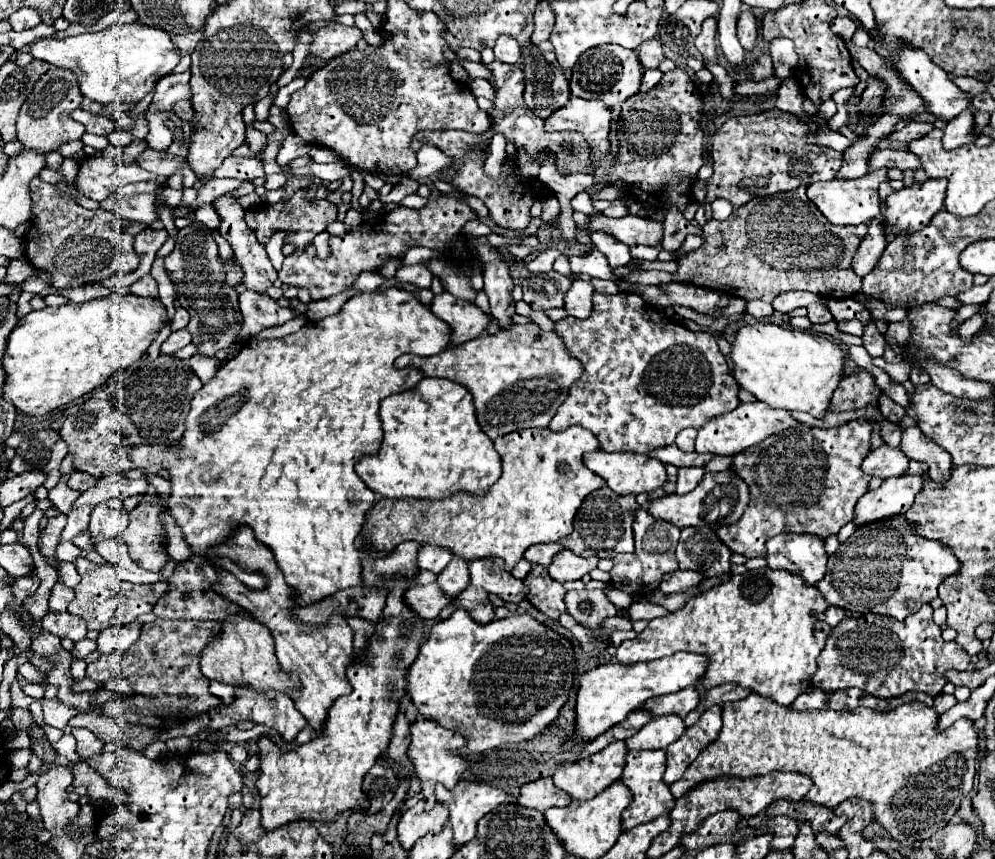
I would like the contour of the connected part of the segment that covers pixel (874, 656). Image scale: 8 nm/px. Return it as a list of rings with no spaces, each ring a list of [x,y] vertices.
[[[930,605],[908,615],[902,623],[872,613],[858,619],[846,617],[830,631],[826,647],[818,657],[818,671],[812,675],[812,685],[824,691],[858,687],[880,699],[900,697],[908,691],[922,691],[936,697],[946,685],[942,677],[946,671],[974,669],[970,655],[956,641],[944,641],[940,633],[940,627],[932,621]]]

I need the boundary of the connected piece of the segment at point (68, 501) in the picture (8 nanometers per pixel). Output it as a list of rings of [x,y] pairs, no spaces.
[[[62,475],[60,483],[58,483],[58,485],[50,491],[50,495],[48,495],[48,499],[54,503],[54,507],[60,507],[60,511],[62,511],[64,515],[70,513],[72,503],[74,503],[76,497],[80,495],[80,493],[76,493],[76,491],[72,491],[70,487],[66,487],[66,481],[68,481],[68,475]]]

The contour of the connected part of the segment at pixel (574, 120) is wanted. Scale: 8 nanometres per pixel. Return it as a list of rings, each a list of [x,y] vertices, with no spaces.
[[[570,97],[570,101],[556,109],[546,119],[548,131],[580,131],[592,147],[592,165],[598,167],[608,157],[608,127],[612,113],[602,101],[584,101]]]

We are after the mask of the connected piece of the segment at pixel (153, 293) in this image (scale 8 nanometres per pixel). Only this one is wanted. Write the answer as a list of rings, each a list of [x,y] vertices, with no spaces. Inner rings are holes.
[[[150,275],[142,277],[142,279],[140,279],[138,283],[134,283],[130,289],[132,289],[132,293],[138,295],[138,297],[150,297],[150,299],[156,299],[156,297],[158,297],[158,285],[156,285],[156,281],[154,281]]]

